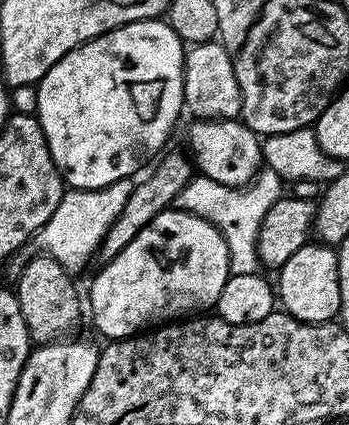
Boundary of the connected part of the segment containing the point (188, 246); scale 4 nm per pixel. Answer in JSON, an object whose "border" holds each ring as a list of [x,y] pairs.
{"border":[[[167,209],[159,213],[148,225],[144,225],[124,245],[115,259],[103,262],[98,276],[90,283],[88,311],[94,314],[94,323],[107,340],[129,339],[131,335],[145,332],[183,317],[206,311],[217,304],[220,289],[230,279],[230,258],[224,237],[212,224],[187,211]]]}

